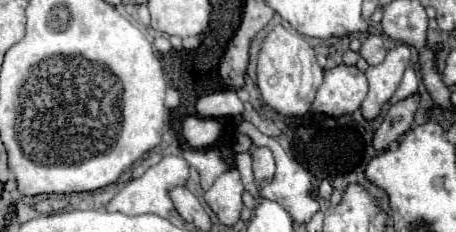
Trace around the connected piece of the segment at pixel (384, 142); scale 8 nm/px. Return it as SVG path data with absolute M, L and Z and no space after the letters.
M412 94L396 104L392 104L380 124L380 128L374 134L374 148L378 152L386 150L390 146L390 142L398 140L404 132L410 130L410 124L414 120L414 114L418 110L420 104L420 94Z

